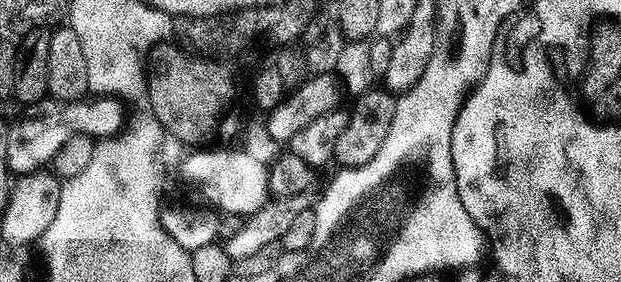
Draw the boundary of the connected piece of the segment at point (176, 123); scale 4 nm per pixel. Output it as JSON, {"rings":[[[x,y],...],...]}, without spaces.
{"rings":[[[172,42],[157,44],[147,55],[148,110],[181,143],[205,145],[233,111],[233,83],[224,66],[198,57]]]}

